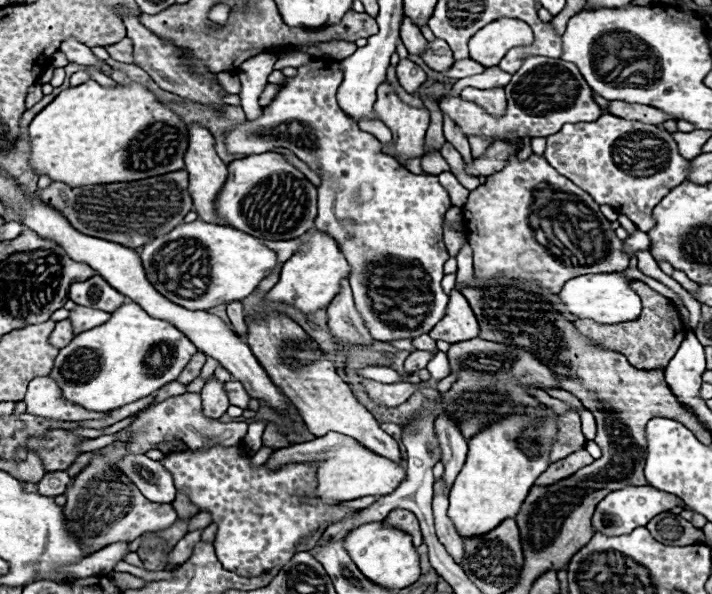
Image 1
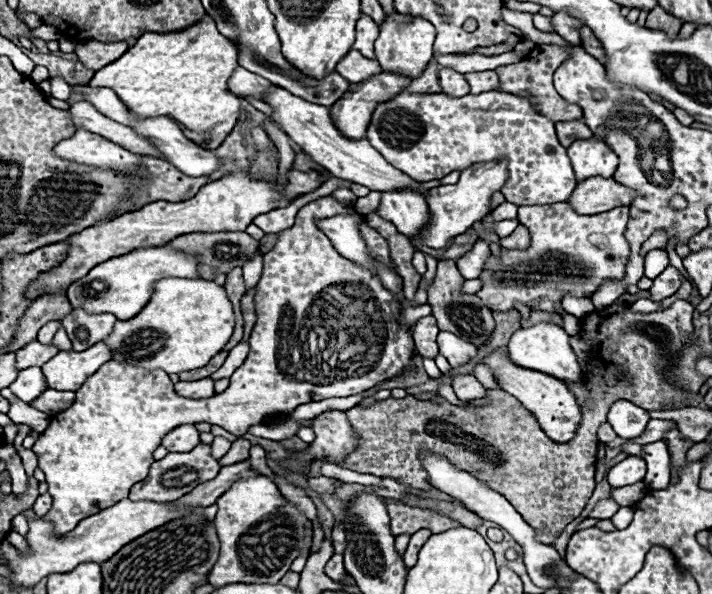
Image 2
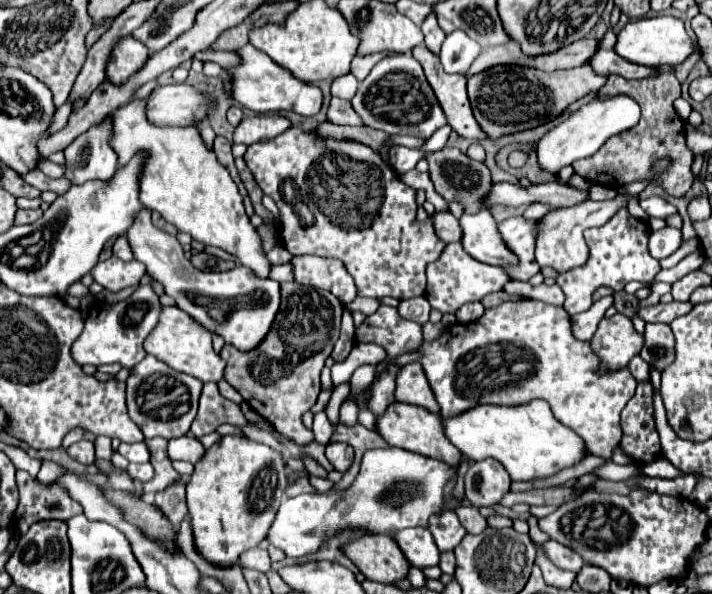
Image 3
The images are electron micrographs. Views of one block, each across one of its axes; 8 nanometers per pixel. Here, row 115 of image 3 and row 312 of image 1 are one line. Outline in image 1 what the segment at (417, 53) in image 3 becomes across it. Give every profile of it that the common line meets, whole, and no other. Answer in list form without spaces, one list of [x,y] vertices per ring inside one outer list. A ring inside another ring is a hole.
[[[454,288],[444,318],[430,330],[430,338],[444,342],[464,342],[468,338],[478,338],[478,322],[468,306],[466,298]]]

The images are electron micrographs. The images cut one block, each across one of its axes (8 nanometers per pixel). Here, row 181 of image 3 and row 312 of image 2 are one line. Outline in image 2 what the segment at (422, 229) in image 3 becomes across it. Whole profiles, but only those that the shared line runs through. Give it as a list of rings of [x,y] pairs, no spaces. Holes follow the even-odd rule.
[[[330,196],[306,204],[300,208],[294,226],[282,230],[276,246],[264,254],[264,272],[254,296],[256,324],[250,336],[250,352],[244,364],[230,376],[230,386],[224,392],[200,400],[184,398],[176,394],[172,380],[162,370],[146,372],[136,366],[120,366],[112,360],[88,378],[88,382],[76,392],[76,402],[68,410],[56,414],[32,446],[38,456],[38,468],[46,474],[48,492],[52,494],[52,508],[42,520],[54,526],[54,536],[68,534],[80,520],[126,498],[130,488],[148,474],[148,468],[154,462],[152,454],[162,444],[162,438],[176,426],[208,422],[222,426],[236,436],[244,436],[248,428],[260,424],[266,414],[292,412],[300,404],[316,400],[354,396],[382,380],[406,372],[412,364],[414,340],[410,328],[398,324],[402,314],[400,300],[394,294],[388,294],[388,290],[372,278],[370,270],[342,258],[324,232],[314,224],[316,218],[350,210],[350,206],[344,206]]]

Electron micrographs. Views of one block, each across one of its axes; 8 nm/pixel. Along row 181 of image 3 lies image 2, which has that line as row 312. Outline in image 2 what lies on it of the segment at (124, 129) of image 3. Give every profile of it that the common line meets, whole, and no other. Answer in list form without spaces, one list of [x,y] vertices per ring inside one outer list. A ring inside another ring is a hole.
[[[164,278],[156,282],[148,306],[130,320],[116,320],[112,334],[102,342],[112,350],[114,362],[180,374],[208,364],[226,346],[232,330],[234,310],[222,286],[202,278]]]

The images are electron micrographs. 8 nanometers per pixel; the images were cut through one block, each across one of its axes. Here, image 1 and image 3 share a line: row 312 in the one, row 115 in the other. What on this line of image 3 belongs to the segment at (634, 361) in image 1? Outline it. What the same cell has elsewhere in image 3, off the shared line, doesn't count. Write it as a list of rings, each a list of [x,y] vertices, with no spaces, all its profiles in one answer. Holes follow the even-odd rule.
[[[660,66],[660,76],[656,78],[644,78],[644,80],[626,80],[622,76],[608,76],[608,82],[598,90],[598,98],[612,98],[616,94],[628,94],[630,98],[638,100],[642,108],[642,118],[636,124],[636,128],[626,130],[624,134],[616,134],[616,138],[610,138],[604,142],[604,146],[590,158],[584,158],[580,162],[574,162],[576,174],[584,176],[592,184],[602,184],[608,188],[614,188],[614,180],[624,180],[624,176],[640,176],[640,180],[652,180],[652,184],[658,184],[664,188],[670,196],[682,196],[690,190],[694,182],[692,174],[692,162],[694,154],[686,146],[686,134],[684,134],[684,122],[676,114],[672,102],[680,96],[680,82],[672,74],[668,66]],[[658,160],[670,160],[668,168],[660,174],[654,174],[652,168]]]

